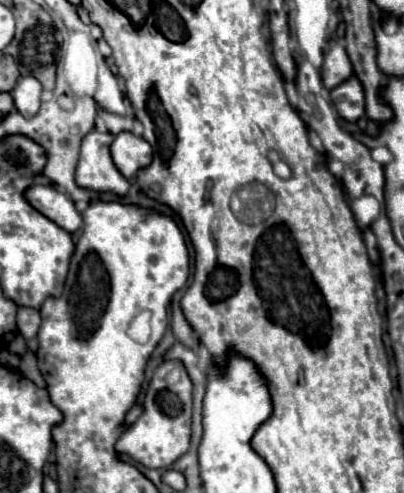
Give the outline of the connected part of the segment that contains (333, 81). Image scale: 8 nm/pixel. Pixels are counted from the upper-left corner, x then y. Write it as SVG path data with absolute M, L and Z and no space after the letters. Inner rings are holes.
M333 43L325 51L325 61L323 61L323 67L321 67L323 87L335 89L343 81L351 79L351 75L353 75L353 67L351 67L351 61L345 53L345 47L339 45L339 43Z

